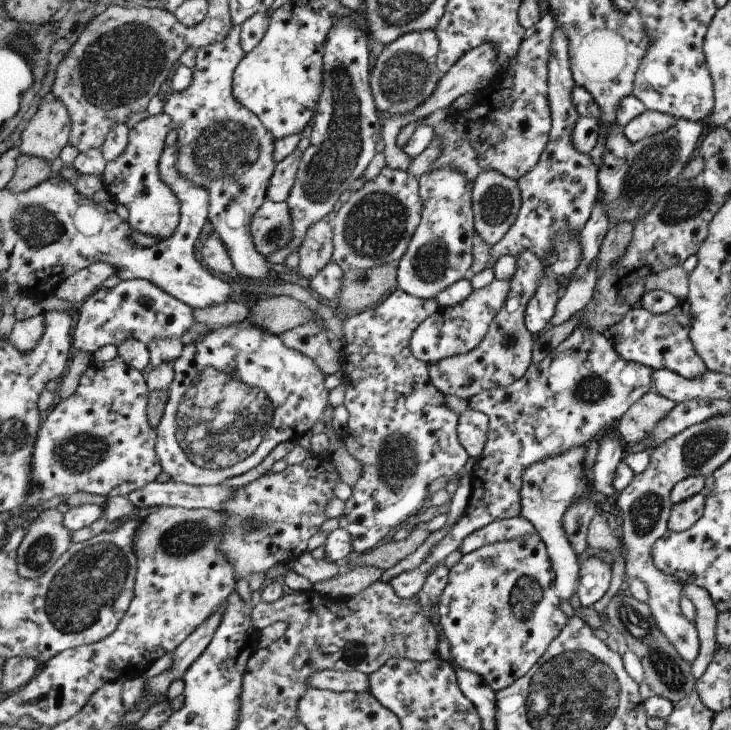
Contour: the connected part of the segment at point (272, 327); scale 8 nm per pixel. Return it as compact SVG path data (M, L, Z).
M287 295L259 298L248 320L277 336L311 322L315 316L309 306Z

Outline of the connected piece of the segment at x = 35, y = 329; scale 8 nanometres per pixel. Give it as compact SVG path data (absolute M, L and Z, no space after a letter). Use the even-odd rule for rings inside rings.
M44 311L39 316L16 321L8 340L19 352L33 352L42 343L47 330L45 313Z

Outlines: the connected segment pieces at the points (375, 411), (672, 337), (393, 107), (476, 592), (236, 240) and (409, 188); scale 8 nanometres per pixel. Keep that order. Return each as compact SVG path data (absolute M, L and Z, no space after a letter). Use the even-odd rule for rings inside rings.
M399 289L397 292L392 292L390 298L383 301L383 304L379 305L379 308L370 308L367 309L367 312L360 312L353 317L349 317L345 324L343 325L343 341L345 342L344 348L341 351L343 353L343 372L345 375L343 377L343 383L346 386L347 390L345 393L345 406L350 412L350 419L347 424L346 431L343 435L343 442L347 447L347 450L361 462L363 466L363 474L359 479L359 482L353 489L353 498L345 502L345 508L343 514L339 516L338 520L339 527L345 528L347 532L350 532L351 538L354 541L354 552L356 555L363 554L364 552L369 552L375 547L381 544L381 540L389 534L393 534L391 530L395 530L401 522L409 520L411 516L421 513L421 508L423 508L423 500L427 498L427 488L433 480L441 478L441 476L449 476L449 478L460 477L463 473L466 472L466 465L470 462L470 453L467 452L467 449L461 444L459 440L459 420L461 420L461 414L459 412L453 412L447 402L445 402L444 395L433 383L430 378L430 365L423 360L419 360L418 357L413 354L411 350L411 339L413 338L413 333L417 330L417 327L420 324L423 324L427 318L433 316L435 312L440 309L437 300L435 299L425 299L417 298L408 292L405 292L403 289ZM444 435L448 438L449 444L443 450L439 446L439 436Z
M679 300L673 312L666 312L665 315L655 315L647 312L647 309L640 306L630 307L619 322L615 322L607 335L615 347L621 360L634 362L646 366L652 370L667 369L683 376L693 379L701 376L706 371L703 361L695 354L689 340L688 332L691 324L688 315L688 302Z
M436 30L407 32L394 43L384 47L376 57L375 70L371 75L371 88L379 110L390 116L407 116L415 112L415 108L419 108L423 102L427 102L445 76L445 73L439 70L441 51L441 40Z
M539 533L523 538L485 545L452 566L450 583L442 594L438 613L451 642L451 662L455 668L471 670L487 680L499 693L524 677L546 654L553 640L563 632L571 617L561 610L561 597L556 587L557 572L551 562L547 545Z
M234 25L231 29L230 35L227 36L223 42L219 41L218 43L205 46L205 48L198 49L194 68L194 79L193 82L191 82L191 86L188 86L187 90L183 90L183 92L177 92L174 90L170 95L167 95L165 99L165 106L163 106L163 112L169 114L169 116L173 118L173 122L171 122L171 129L174 129L178 134L178 138L174 145L175 148L179 149L178 167L181 174L183 174L185 178L189 178L191 182L195 182L195 184L203 186L203 188L207 188L207 192L210 192L209 220L214 226L214 235L218 236L226 244L227 252L230 252L231 260L234 261L234 268L241 275L247 278L253 278L253 280L265 280L265 278L267 278L267 274L269 274L269 270L271 270L271 268L269 268L270 262L267 262L267 257L264 254L259 254L258 248L255 248L255 239L253 234L251 234L251 226L254 222L255 215L258 214L259 208L261 208L263 203L265 203L268 199L270 180L274 175L276 167L278 166L278 162L275 160L277 140L275 138L275 134L271 132L265 124L263 124L263 120L261 120L261 118L259 118L259 116L257 116L257 114L255 114L255 112L253 112L250 108L243 106L234 93L235 71L238 70L239 64L242 63L243 58L247 56L247 52L243 48L243 44L241 44L241 31L242 25Z
M385 166L373 180L351 192L334 218L334 259L344 271L369 270L399 263L422 223L423 198L418 177L410 172Z

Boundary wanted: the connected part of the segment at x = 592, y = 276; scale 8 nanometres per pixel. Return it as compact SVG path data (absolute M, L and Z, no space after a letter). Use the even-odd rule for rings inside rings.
M595 260L583 278L573 276L566 285L557 304L555 316L551 319L551 325L563 324L571 320L580 308L586 308L595 296L597 281L597 260Z

